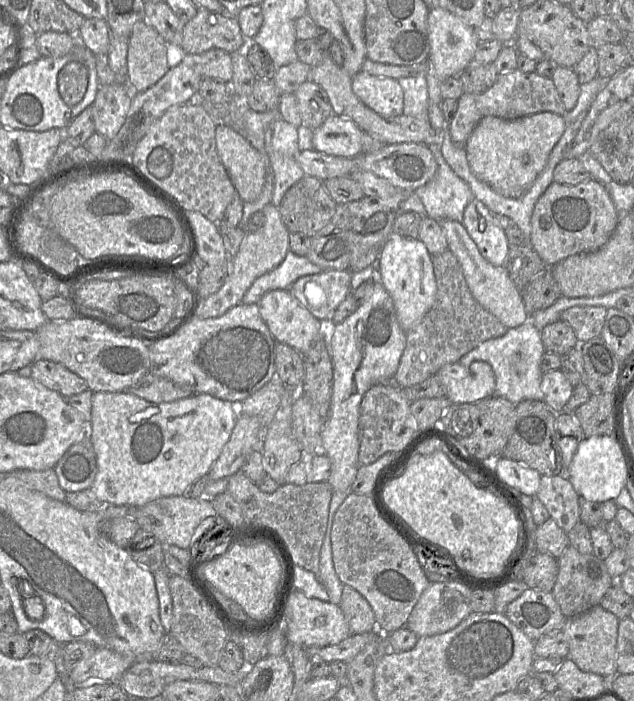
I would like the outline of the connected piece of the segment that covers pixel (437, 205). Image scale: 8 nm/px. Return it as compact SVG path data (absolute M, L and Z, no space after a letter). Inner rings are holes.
M441 145L429 146L436 163L437 171L433 178L414 192L421 199L427 217L436 221L453 220L462 224L463 213L474 198L469 185L459 178L445 161Z

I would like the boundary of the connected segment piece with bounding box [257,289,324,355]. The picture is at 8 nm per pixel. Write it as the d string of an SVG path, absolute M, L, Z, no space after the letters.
M288 290L268 291L260 298L257 305L260 316L274 340L292 347L299 354L304 355L313 343L323 338L324 324L303 307Z

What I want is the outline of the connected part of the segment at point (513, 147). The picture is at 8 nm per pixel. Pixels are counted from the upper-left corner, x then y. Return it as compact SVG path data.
M540 112L517 119L485 116L465 144L469 167L478 180L495 192L507 198L520 198L544 170L564 130L564 117L552 112Z

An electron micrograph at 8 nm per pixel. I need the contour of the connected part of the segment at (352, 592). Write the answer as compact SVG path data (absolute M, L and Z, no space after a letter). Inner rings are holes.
M344 585L340 607L352 634L376 631L376 620L368 601L355 589Z

